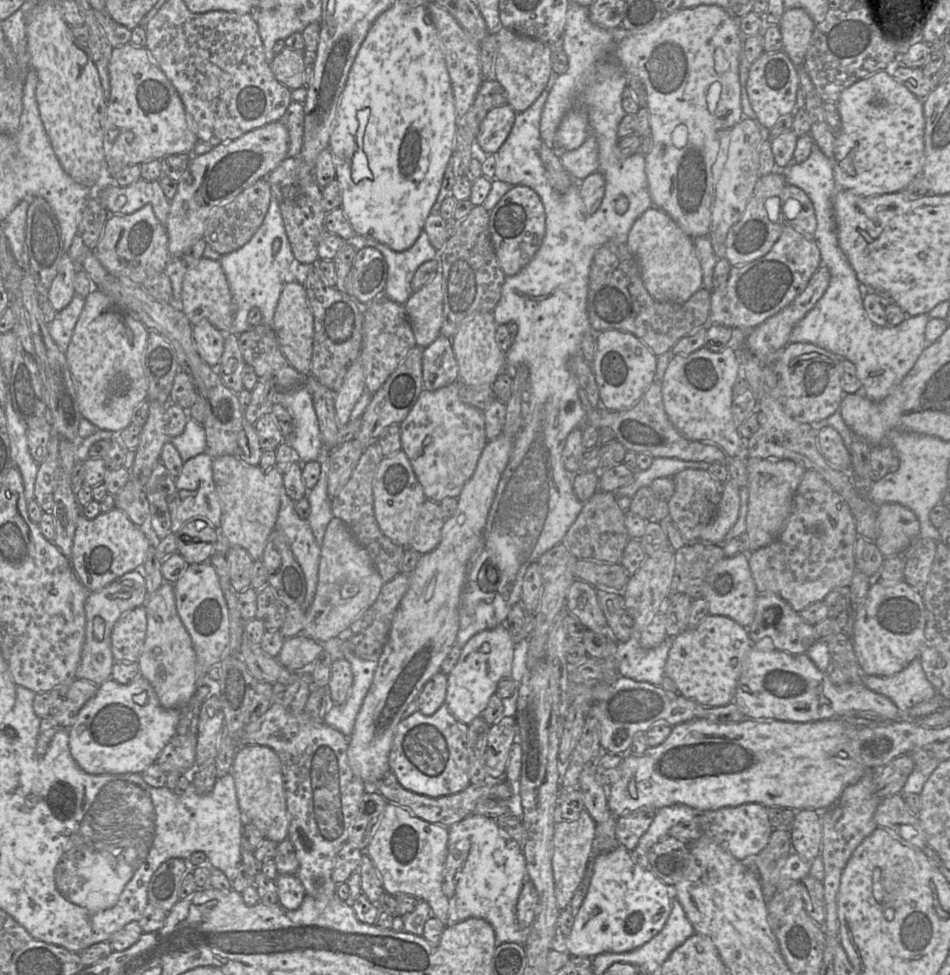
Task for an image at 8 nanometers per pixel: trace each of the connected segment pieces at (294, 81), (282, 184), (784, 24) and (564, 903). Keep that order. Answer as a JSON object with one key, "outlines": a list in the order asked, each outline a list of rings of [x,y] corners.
{"outlines":[[[[285,46],[270,64],[276,79],[290,90],[304,86],[306,65],[303,52]]],[[[287,157],[266,177],[272,196],[277,200],[286,234],[295,260],[302,264],[313,264],[319,260],[317,245],[324,231],[325,211],[322,205],[322,188],[317,184],[314,172],[305,166],[299,157]]],[[[803,8],[786,9],[779,23],[783,51],[795,66],[802,66],[816,24]]],[[[586,810],[580,813],[578,819],[573,821],[556,820],[553,833],[552,869],[554,879],[554,892],[558,908],[567,908],[581,883],[592,850],[596,823]]]]}

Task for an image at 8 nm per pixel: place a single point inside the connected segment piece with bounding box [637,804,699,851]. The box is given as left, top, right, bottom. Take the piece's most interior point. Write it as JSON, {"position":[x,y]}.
{"position":[665,818]}

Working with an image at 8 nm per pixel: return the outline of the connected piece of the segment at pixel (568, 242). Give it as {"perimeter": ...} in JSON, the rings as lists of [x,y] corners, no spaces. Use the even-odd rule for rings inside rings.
{"perimeter":[[[551,71],[550,77],[549,77],[549,80],[547,82],[545,89],[542,91],[540,96],[535,100],[535,102],[528,109],[526,109],[524,112],[516,114],[516,119],[514,121],[513,127],[510,131],[507,139],[505,140],[503,145],[500,147],[500,149],[494,154],[495,155],[495,163],[496,163],[496,170],[495,170],[495,177],[494,178],[497,180],[506,182],[506,183],[510,184],[511,186],[524,185],[524,186],[528,186],[528,187],[532,188],[539,195],[539,197],[543,203],[545,214],[546,214],[546,224],[545,224],[545,235],[544,235],[544,238],[542,240],[541,246],[539,247],[538,251],[536,252],[534,257],[531,259],[531,261],[525,267],[523,267],[519,273],[517,273],[516,275],[513,275],[513,276],[506,276],[505,282],[503,285],[503,289],[502,289],[501,299],[492,312],[494,315],[494,319],[498,325],[500,325],[500,324],[506,325],[509,322],[515,322],[518,325],[518,333],[517,333],[516,337],[514,338],[510,349],[505,353],[506,367],[508,365],[512,365],[512,366],[517,367],[520,364],[526,364],[528,366],[529,371],[530,371],[529,384],[531,386],[531,397],[530,397],[530,401],[527,404],[525,404],[525,402],[524,402],[524,425],[523,425],[522,429],[520,430],[520,432],[518,433],[518,435],[514,439],[514,445],[513,445],[512,452],[510,454],[508,464],[507,464],[504,472],[502,473],[500,482],[498,484],[497,492],[496,492],[495,498],[493,500],[492,507],[489,511],[487,523],[486,523],[486,526],[485,526],[485,529],[483,532],[483,536],[482,536],[482,540],[479,544],[479,547],[475,550],[475,552],[469,558],[469,569],[470,569],[473,565],[476,564],[475,562],[477,561],[477,559],[480,557],[480,555],[484,551],[488,552],[489,555],[493,556],[493,567],[495,567],[497,569],[499,579],[498,579],[497,584],[494,584],[496,586],[496,589],[493,591],[483,591],[482,589],[480,589],[480,587],[478,586],[477,583],[475,583],[473,581],[468,581],[468,579],[467,579],[467,581],[464,585],[464,588],[462,590],[460,602],[459,602],[460,624],[459,624],[459,630],[457,633],[455,646],[458,646],[460,648],[462,648],[477,633],[482,632],[484,630],[493,629],[501,624],[504,624],[511,608],[515,604],[521,602],[523,579],[524,579],[525,572],[526,572],[527,568],[529,567],[529,565],[534,563],[534,562],[537,562],[537,560],[539,559],[539,557],[541,555],[543,555],[545,552],[547,552],[548,550],[550,550],[551,548],[553,548],[554,546],[556,546],[562,542],[567,531],[569,530],[571,525],[575,522],[578,515],[580,514],[580,512],[582,511],[584,503],[581,502],[576,497],[576,495],[574,493],[573,474],[571,474],[571,473],[569,473],[569,471],[567,471],[567,469],[565,468],[564,463],[563,463],[563,450],[564,450],[565,445],[566,445],[567,437],[572,432],[572,430],[574,430],[577,427],[581,427],[581,425],[584,422],[585,417],[587,415],[587,411],[586,411],[585,407],[582,405],[582,402],[581,402],[579,395],[578,395],[578,390],[580,388],[580,385],[579,385],[577,379],[575,378],[575,376],[568,369],[568,361],[572,356],[574,356],[578,353],[581,353],[582,338],[586,332],[588,332],[589,330],[592,330],[590,320],[589,320],[589,315],[588,315],[587,300],[588,300],[588,292],[589,292],[589,273],[590,273],[592,260],[593,260],[593,257],[594,257],[596,251],[603,244],[605,244],[606,242],[608,242],[610,240],[619,240],[619,241],[623,241],[624,243],[627,243],[627,237],[628,237],[629,231],[631,230],[634,222],[647,209],[649,209],[653,206],[653,202],[652,202],[650,194],[649,194],[648,180],[647,180],[646,171],[645,171],[645,156],[643,154],[637,152],[636,154],[634,154],[632,156],[624,158],[621,155],[620,149],[619,149],[618,144],[617,144],[617,139],[616,139],[617,135],[613,135],[614,140],[608,140],[608,142],[607,142],[606,152],[609,153],[609,156],[610,156],[610,166],[599,167],[599,169],[597,170],[597,171],[600,171],[604,175],[605,192],[604,192],[604,196],[603,196],[600,207],[592,215],[585,215],[584,214],[584,204],[583,204],[583,201],[582,201],[580,194],[579,194],[579,182],[573,181],[573,183],[569,186],[569,188],[564,193],[559,193],[550,185],[549,180],[547,178],[547,172],[543,167],[543,164],[542,164],[542,161],[541,161],[541,158],[539,155],[539,150],[543,144],[543,140],[542,140],[541,135],[540,135],[540,121],[541,121],[541,114],[542,114],[542,111],[544,108],[544,104],[546,102],[546,99],[549,95],[549,92],[550,92],[552,86],[554,85],[557,77],[558,77],[557,74],[553,71]],[[620,195],[624,195],[629,201],[628,209],[623,214],[618,214],[616,212],[616,209],[615,209],[616,199]]]}

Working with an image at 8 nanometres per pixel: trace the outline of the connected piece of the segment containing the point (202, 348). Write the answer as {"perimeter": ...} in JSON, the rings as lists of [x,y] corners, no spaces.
{"perimeter":[[[208,322],[193,326],[193,338],[201,359],[212,368],[220,363],[226,333],[215,328]]]}

